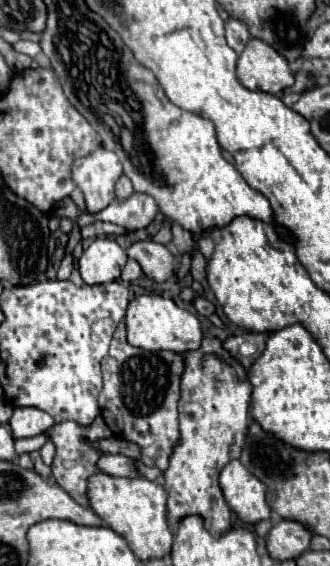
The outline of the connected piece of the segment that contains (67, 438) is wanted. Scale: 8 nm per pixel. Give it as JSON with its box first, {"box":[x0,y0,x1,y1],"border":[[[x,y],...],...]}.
{"box":[47,416,111,506],"border":[[[101,416],[95,418],[93,424],[89,426],[79,426],[75,422],[61,422],[61,424],[55,424],[53,428],[47,430],[47,434],[51,436],[53,444],[57,446],[57,454],[55,454],[55,460],[51,464],[51,470],[53,470],[53,478],[57,480],[57,484],[81,506],[89,506],[89,500],[87,500],[87,478],[95,472],[99,472],[97,468],[97,460],[101,456],[101,452],[93,450],[91,446],[87,446],[83,442],[83,438],[89,438],[89,440],[99,440],[99,438],[107,438],[111,436],[111,430],[107,428],[107,424],[103,422]]]}

